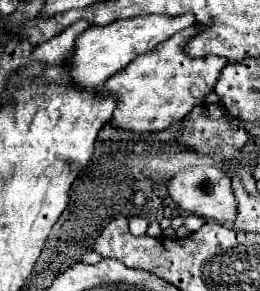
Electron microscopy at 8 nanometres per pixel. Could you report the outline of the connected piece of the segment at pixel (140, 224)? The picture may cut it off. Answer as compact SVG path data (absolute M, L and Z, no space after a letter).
M134 216L134 218L130 218L130 234L134 234L134 236L144 236L146 234L146 230L148 230L148 220L146 218L142 218L142 216Z

